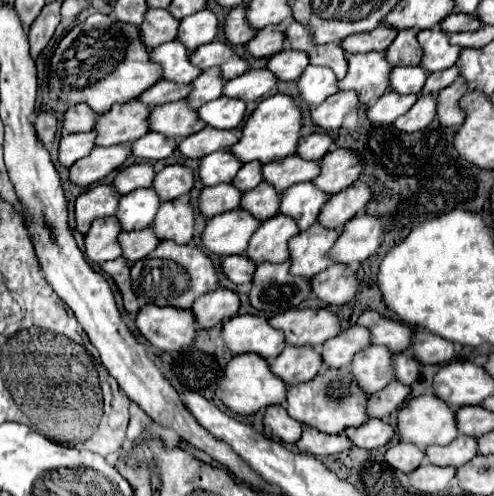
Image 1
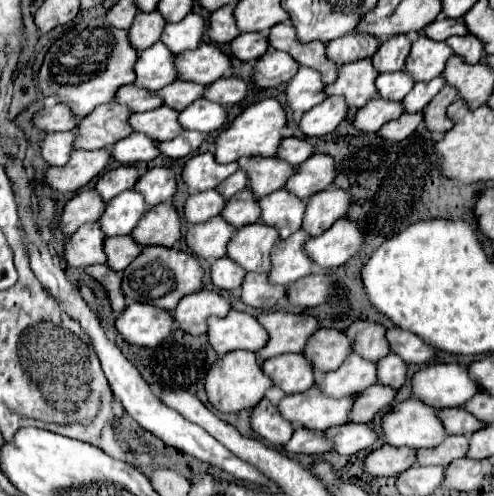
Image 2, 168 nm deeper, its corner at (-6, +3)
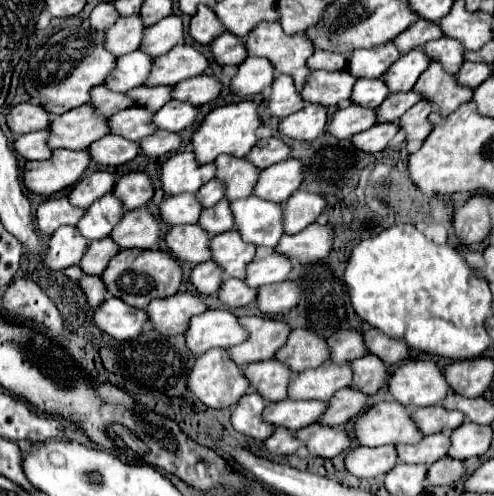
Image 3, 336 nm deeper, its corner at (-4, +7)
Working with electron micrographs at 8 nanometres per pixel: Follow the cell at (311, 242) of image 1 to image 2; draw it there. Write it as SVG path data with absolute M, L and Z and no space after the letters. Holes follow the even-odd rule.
M298 230L294 236L280 240L272 250L272 270L270 270L270 282L288 286L294 280L300 280L302 276L308 276L314 268L314 260L306 256L306 250L302 244L310 240L306 232Z

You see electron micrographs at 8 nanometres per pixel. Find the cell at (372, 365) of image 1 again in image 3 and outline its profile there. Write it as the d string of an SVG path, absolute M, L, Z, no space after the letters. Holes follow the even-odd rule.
M326 362L318 368L304 370L292 378L288 384L288 398L292 400L328 400L340 388L346 388L352 382L350 364L332 364Z

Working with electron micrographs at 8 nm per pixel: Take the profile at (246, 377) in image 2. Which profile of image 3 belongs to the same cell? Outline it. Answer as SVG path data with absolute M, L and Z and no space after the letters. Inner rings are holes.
M224 348L198 356L188 374L188 390L208 408L234 408L248 388L248 380Z

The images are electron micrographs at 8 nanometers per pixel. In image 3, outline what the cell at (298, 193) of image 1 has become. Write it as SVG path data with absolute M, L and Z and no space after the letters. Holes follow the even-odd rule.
M256 196L230 202L234 214L234 230L242 240L254 246L274 248L284 234L282 230L282 206L276 202L260 200Z

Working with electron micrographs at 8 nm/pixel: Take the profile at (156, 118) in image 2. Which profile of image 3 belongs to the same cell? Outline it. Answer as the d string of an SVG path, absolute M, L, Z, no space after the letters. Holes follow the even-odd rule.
M132 106L124 112L116 112L112 118L108 118L110 132L124 136L132 142L140 142L144 136L150 136L156 132L156 126L152 124L152 112L142 106Z

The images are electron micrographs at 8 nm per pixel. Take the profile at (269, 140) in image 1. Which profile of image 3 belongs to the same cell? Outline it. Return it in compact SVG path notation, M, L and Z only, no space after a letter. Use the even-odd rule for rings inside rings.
M238 102L238 104L228 104L228 106L210 110L190 138L190 144L194 146L196 162L208 164L208 162L214 162L220 154L244 158L252 150L252 146L258 142L256 128L260 124L262 122L258 118L258 106L254 102Z

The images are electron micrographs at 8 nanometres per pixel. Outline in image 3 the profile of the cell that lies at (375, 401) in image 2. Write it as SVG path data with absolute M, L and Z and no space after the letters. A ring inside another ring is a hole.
M342 388L328 400L328 408L324 410L324 416L320 416L320 420L316 422L324 426L342 426L362 412L366 400L368 396L364 396L360 390Z

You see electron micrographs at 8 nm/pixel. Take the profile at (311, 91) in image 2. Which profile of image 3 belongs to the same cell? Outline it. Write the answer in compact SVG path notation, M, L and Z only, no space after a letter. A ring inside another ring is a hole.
M280 74L274 78L272 82L272 94L266 100L270 116L282 120L294 112L298 112L300 108L304 108L304 100L300 98L300 94L296 92L292 78L286 74Z

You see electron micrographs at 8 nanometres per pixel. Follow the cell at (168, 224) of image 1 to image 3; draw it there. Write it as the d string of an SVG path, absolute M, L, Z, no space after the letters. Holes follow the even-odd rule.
M148 208L130 210L130 212L124 212L124 220L116 224L110 238L118 244L120 250L128 250L128 248L146 250L158 242L160 224L148 212Z

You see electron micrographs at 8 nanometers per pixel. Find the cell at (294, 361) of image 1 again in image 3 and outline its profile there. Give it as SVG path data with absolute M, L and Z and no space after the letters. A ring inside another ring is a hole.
M264 360L254 362L242 368L244 376L248 378L250 386L266 400L266 402L280 402L288 396L288 382L292 372L278 360Z

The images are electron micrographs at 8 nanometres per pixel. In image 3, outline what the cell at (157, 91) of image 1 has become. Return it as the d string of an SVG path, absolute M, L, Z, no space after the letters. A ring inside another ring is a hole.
M100 84L100 86L92 88L90 104L96 108L96 112L100 112L100 116L110 118L112 114L116 114L120 110L134 106L134 100L130 100L122 92L112 92L104 84Z

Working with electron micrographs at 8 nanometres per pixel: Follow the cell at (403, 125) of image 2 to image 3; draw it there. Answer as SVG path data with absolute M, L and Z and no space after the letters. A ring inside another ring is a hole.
M374 124L372 128L368 128L366 132L360 132L352 138L352 146L356 150L374 154L386 148L386 144L392 140L392 136L398 132L398 124Z

